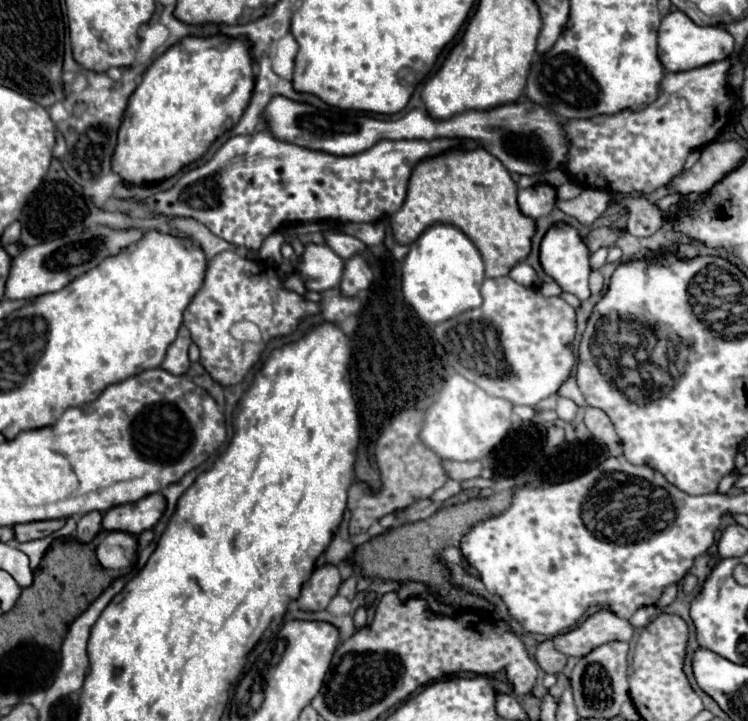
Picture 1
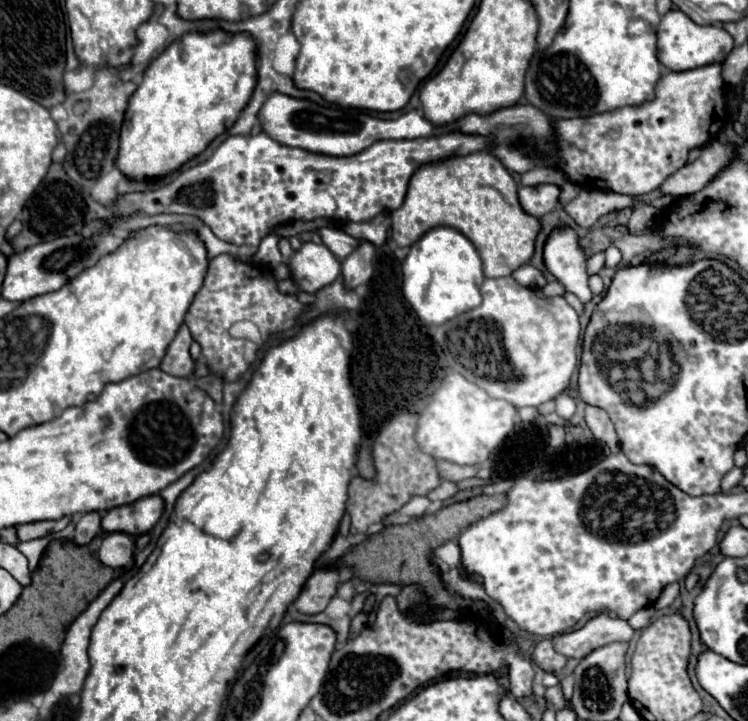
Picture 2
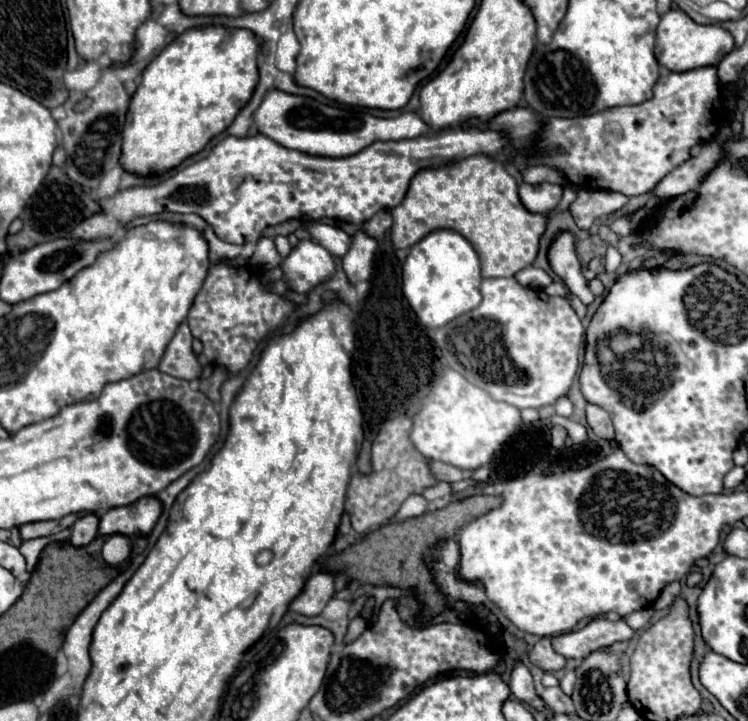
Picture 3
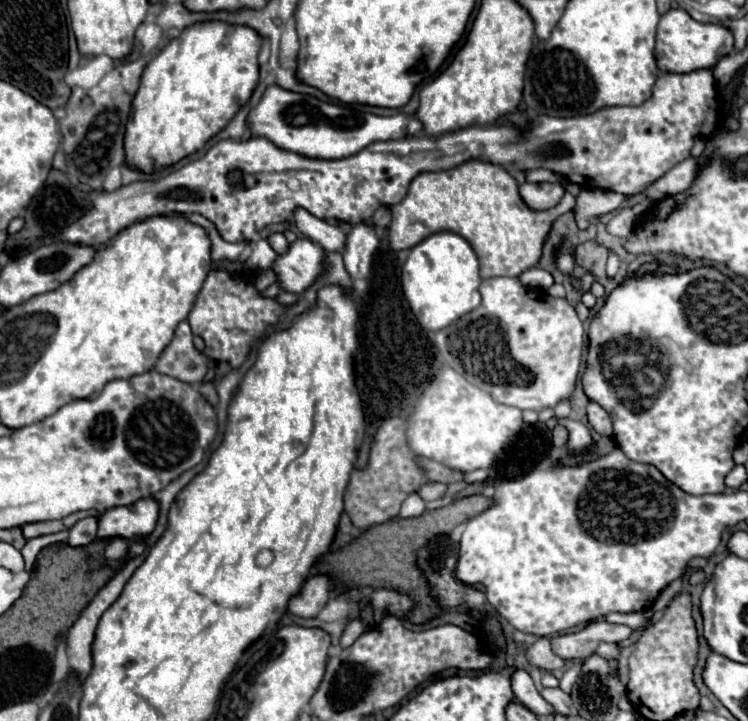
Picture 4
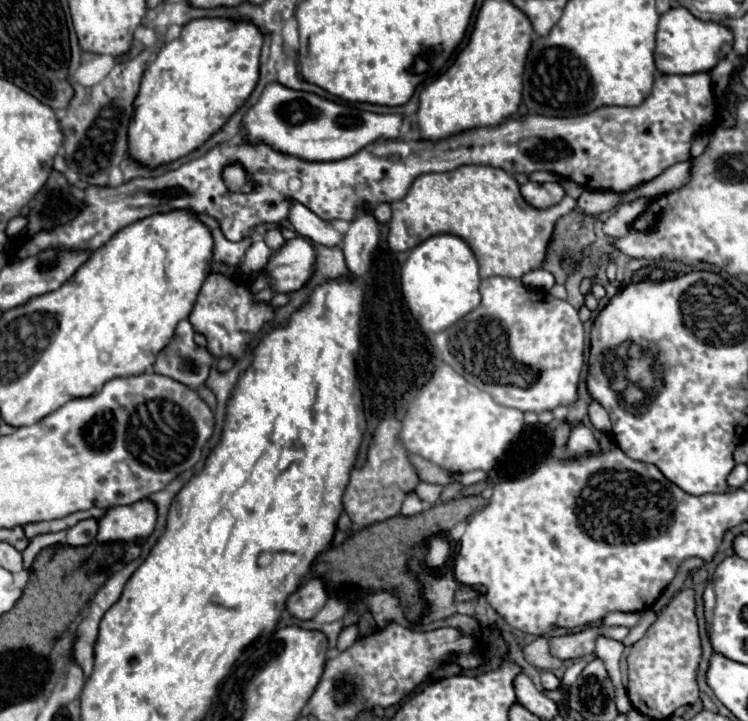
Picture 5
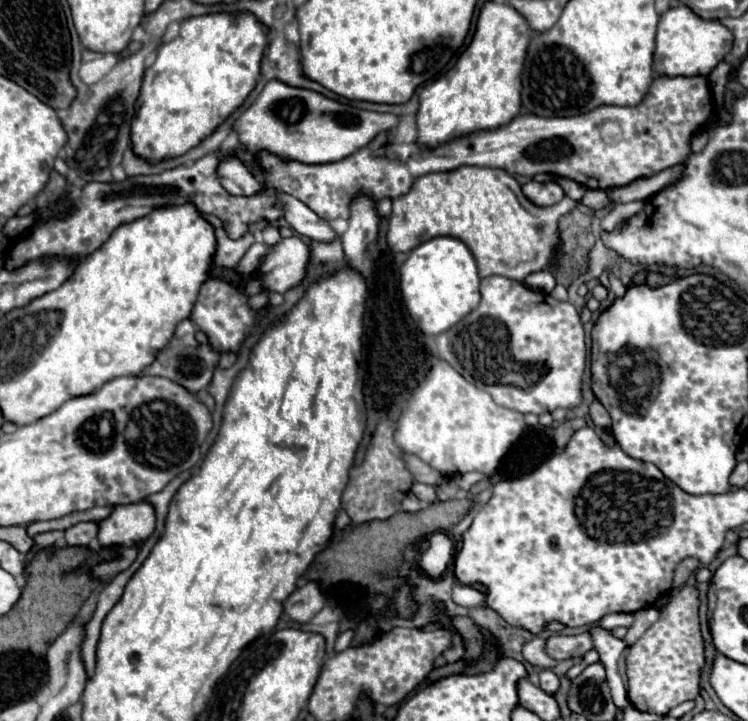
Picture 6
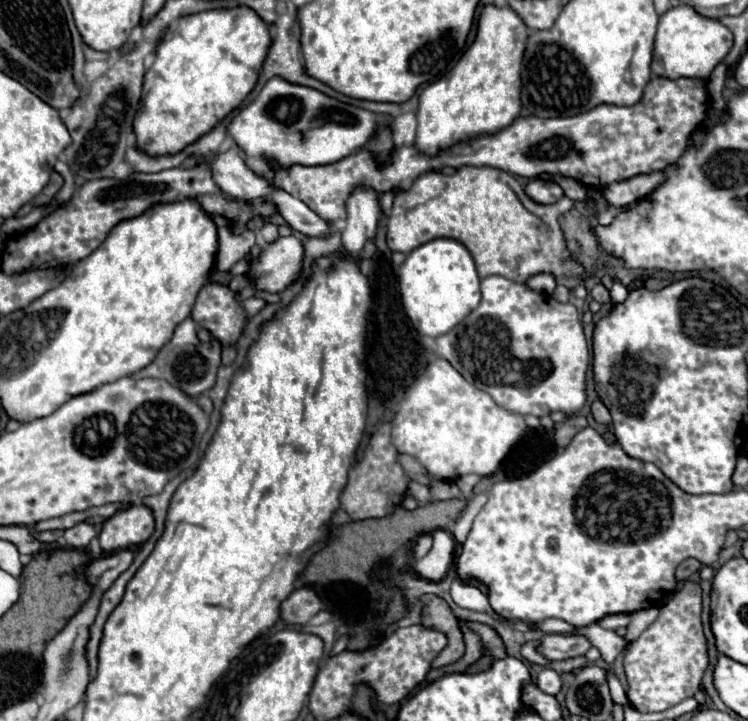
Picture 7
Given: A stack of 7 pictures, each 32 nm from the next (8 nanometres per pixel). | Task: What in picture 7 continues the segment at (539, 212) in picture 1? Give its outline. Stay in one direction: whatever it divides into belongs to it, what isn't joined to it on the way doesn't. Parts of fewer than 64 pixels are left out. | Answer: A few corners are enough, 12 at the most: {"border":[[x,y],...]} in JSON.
{"border":[[532,180],[524,190],[538,204],[554,204],[564,196],[550,180]]}

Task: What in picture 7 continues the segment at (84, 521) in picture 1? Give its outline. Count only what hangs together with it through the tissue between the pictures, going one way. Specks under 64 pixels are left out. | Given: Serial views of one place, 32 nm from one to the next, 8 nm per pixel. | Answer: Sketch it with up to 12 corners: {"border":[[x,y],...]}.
{"border":[[92,524],[64,530],[70,548],[86,548],[96,538]]}

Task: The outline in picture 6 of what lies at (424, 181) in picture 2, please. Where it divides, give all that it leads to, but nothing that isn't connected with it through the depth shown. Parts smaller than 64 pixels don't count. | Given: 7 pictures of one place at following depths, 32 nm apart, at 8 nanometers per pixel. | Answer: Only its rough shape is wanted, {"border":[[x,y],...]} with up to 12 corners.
{"border":[[464,166],[392,202],[388,246],[456,236],[480,278],[548,268],[564,196],[514,176]]}

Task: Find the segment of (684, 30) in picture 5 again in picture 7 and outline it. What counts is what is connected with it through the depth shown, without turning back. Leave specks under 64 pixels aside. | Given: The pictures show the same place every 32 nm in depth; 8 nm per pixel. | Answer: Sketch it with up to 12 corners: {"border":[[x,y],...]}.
{"border":[[680,4],[660,16],[652,72],[708,78],[732,32]]}

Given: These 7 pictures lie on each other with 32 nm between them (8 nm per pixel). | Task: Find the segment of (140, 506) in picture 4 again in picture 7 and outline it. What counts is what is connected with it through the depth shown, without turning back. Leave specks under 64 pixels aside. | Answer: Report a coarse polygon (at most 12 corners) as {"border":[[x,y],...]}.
{"border":[[146,504],[120,508],[100,534],[106,552],[138,548],[154,532]]}

